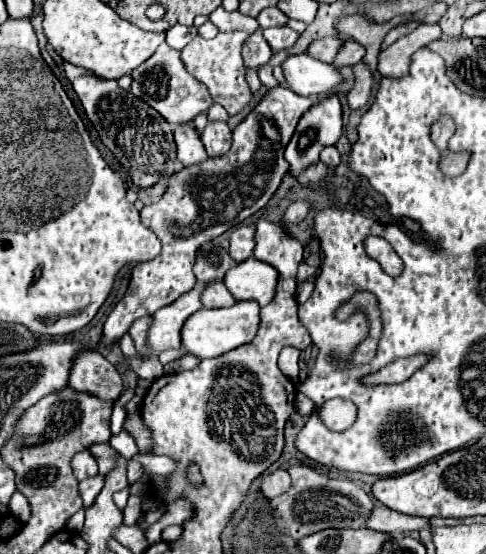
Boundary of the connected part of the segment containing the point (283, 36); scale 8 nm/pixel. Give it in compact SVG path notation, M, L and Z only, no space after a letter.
M281 26L281 28L263 30L263 36L265 36L267 44L273 48L273 52L279 52L279 50L291 48L299 34L295 30L291 30L291 28L287 28L287 26Z

